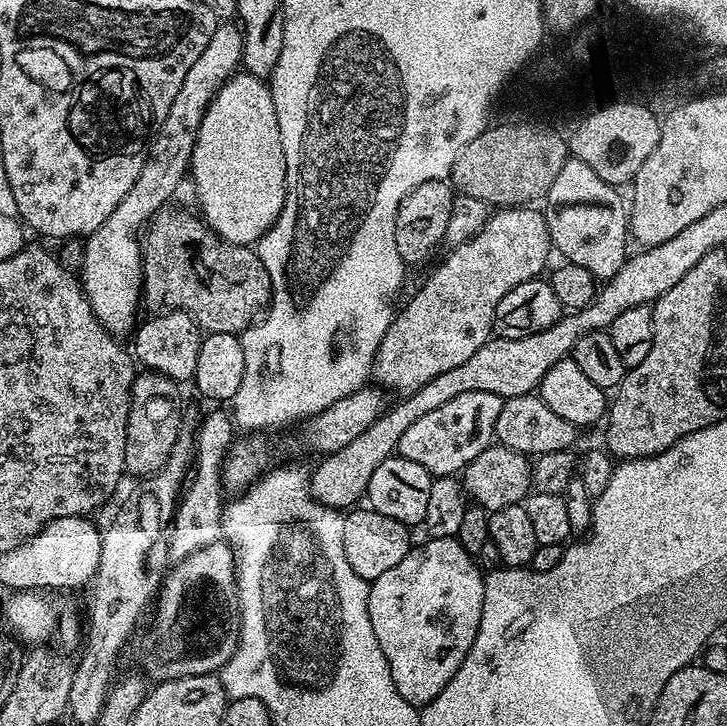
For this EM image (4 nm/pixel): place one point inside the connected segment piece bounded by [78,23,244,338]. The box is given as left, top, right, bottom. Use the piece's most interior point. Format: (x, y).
(111, 274)

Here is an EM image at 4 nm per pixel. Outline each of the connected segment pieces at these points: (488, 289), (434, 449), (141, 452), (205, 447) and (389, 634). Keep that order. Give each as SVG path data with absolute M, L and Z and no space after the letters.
M501 207L489 215L480 231L474 233L466 243L455 245L451 251L429 274L420 292L413 294L412 301L401 312L399 309L393 315L392 324L386 330L386 338L378 348L376 361L372 363L372 376L381 389L389 388L392 392L400 392L396 394L401 397L406 397L426 386L426 382L438 378L438 374L446 374L446 370L462 366L462 362L471 358L474 350L481 348L493 335L492 323L498 302L502 302L502 298L506 298L514 286L537 279L543 273L540 271L549 267L548 252L553 251L553 246L543 211L539 207Z
M467 392L450 398L450 402L438 406L438 410L430 410L430 414L418 418L418 422L402 434L399 455L410 458L410 462L418 462L418 466L431 472L433 477L463 473L464 467L493 443L504 401L503 396L485 392Z
M141 371L132 384L132 409L126 424L126 454L124 470L130 477L145 478L154 476L166 466L174 442L182 427L180 412L180 388L177 381L166 378L157 372Z
M227 411L225 412L212 412L202 420L190 475L180 493L180 503L176 505L172 529L168 531L168 555L173 561L185 560L190 554L217 543L224 531L224 459L234 443L234 420Z
M447 536L437 540L428 538L425 541L425 544L417 543L413 546L406 558L402 558L402 562L394 566L394 570L386 570L382 578L371 581L368 590L370 626L374 626L378 646L382 646L382 654L386 654L394 686L398 694L406 698L406 702L417 706L426 706L434 698L438 698L438 694L446 690L446 682L454 678L458 666L462 666L478 634L484 601L485 573L462 547L459 539Z

